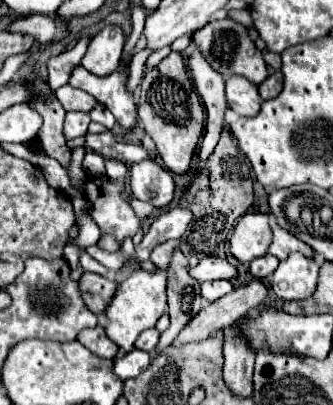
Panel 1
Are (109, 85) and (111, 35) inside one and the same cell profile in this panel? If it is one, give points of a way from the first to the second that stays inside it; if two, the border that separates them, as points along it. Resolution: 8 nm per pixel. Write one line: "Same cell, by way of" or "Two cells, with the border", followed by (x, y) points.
Two cells, with the border (81, 65), (88, 72), (99, 77), (110, 75), (121, 66)

